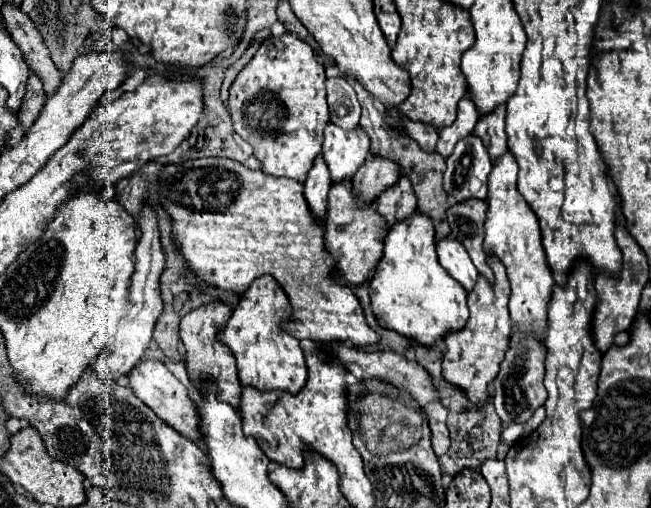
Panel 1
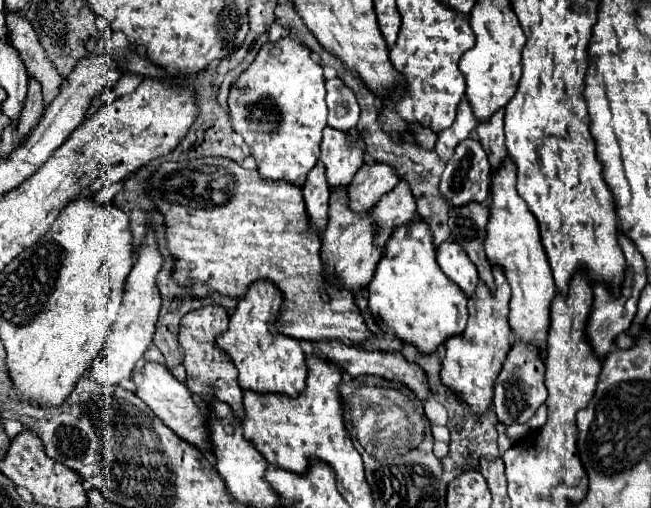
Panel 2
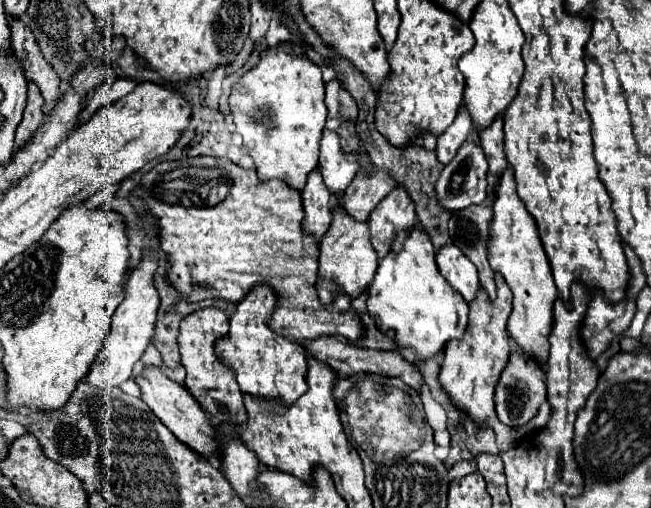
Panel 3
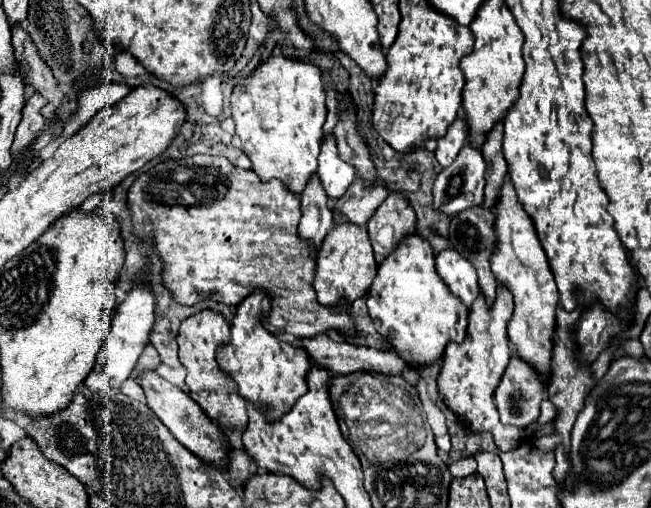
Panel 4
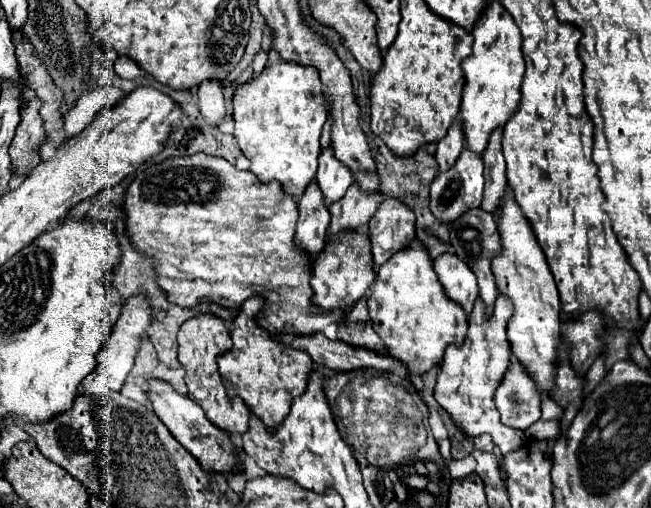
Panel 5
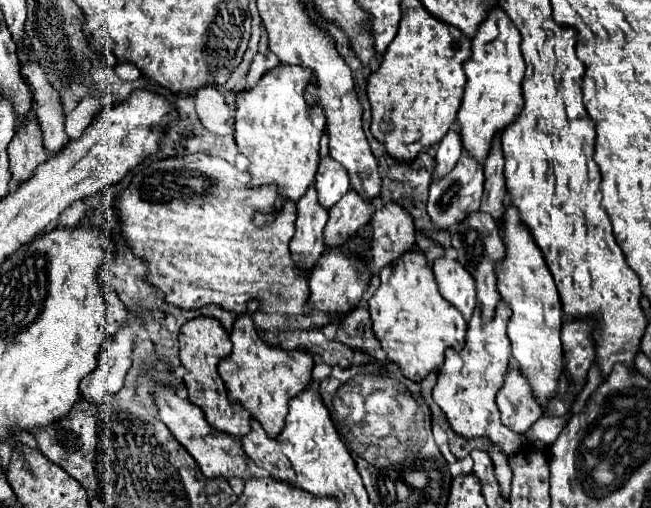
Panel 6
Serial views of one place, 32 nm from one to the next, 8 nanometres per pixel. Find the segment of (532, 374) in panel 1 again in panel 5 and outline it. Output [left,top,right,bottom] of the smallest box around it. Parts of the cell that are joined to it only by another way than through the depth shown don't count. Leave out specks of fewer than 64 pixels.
[496,360,542,430]

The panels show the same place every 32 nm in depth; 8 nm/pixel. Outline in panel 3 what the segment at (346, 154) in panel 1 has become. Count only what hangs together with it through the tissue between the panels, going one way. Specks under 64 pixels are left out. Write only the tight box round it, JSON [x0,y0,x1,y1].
[320,130,358,196]

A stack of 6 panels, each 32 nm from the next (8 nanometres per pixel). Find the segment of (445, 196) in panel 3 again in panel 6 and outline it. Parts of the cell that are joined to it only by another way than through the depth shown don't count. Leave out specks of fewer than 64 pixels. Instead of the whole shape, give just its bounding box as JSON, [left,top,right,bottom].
[426,152,484,234]

